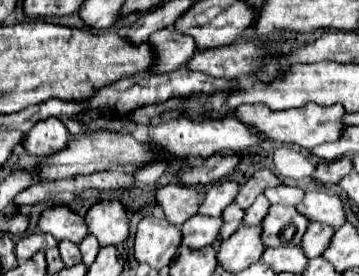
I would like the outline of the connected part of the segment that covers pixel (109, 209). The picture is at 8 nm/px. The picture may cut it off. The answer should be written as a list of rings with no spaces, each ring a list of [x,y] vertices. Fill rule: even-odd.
[[[98,201],[86,213],[86,223],[90,233],[100,241],[102,247],[118,245],[128,239],[130,233],[130,217],[124,213],[124,205],[120,201]]]

